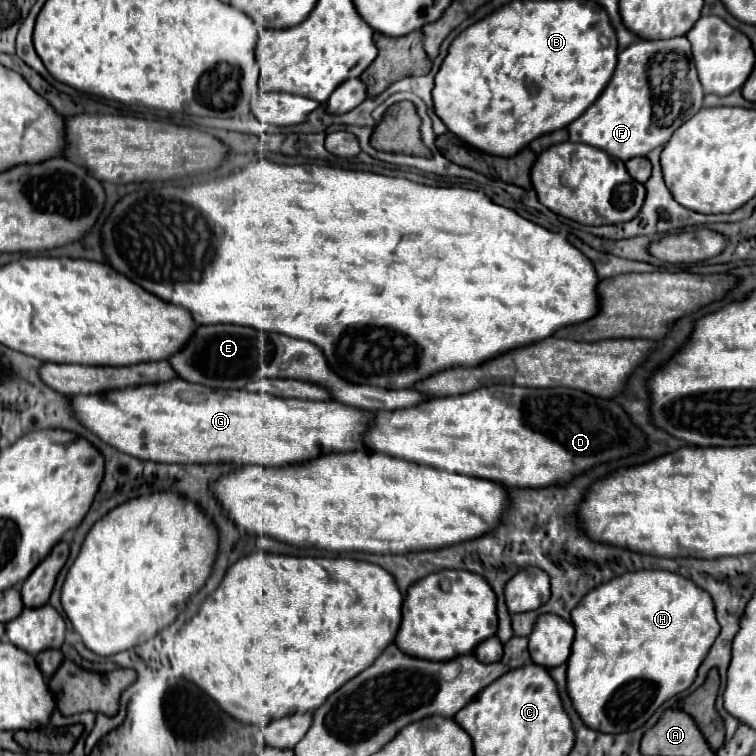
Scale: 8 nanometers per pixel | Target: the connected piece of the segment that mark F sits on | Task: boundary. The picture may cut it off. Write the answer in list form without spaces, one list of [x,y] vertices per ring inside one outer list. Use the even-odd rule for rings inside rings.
[[[686,37],[666,41],[638,41],[618,53],[616,71],[592,107],[568,125],[570,141],[586,143],[608,155],[628,161],[666,145],[670,135],[702,109],[704,89]],[[676,85],[676,121],[674,121]]]

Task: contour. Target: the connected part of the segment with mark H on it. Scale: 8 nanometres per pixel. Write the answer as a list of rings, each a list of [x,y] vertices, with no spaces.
[[[634,571],[598,585],[572,611],[576,637],[566,687],[580,719],[594,731],[638,729],[672,695],[688,689],[720,633],[710,595],[670,571]]]

